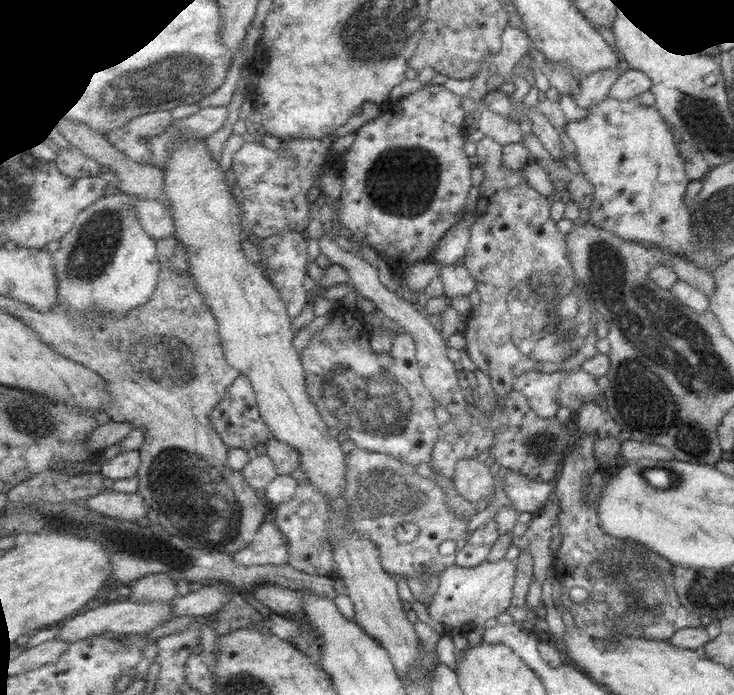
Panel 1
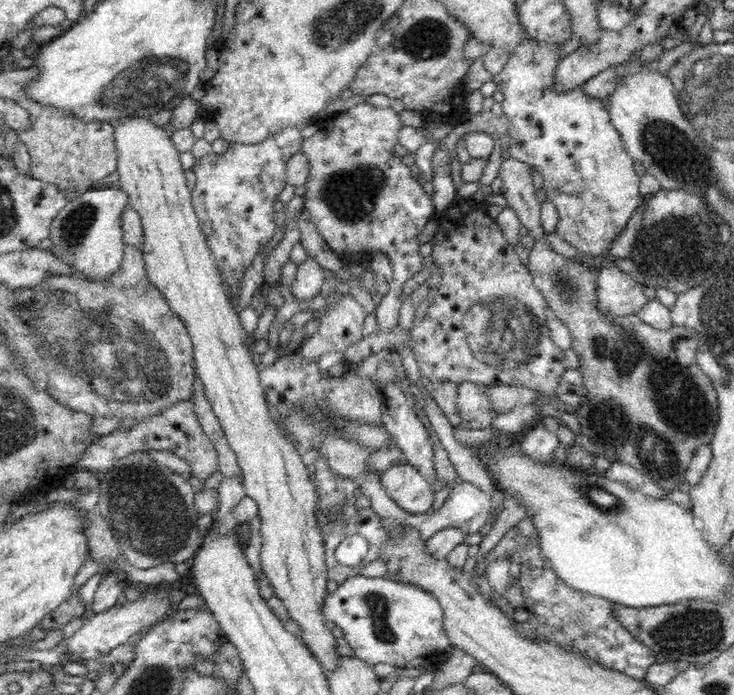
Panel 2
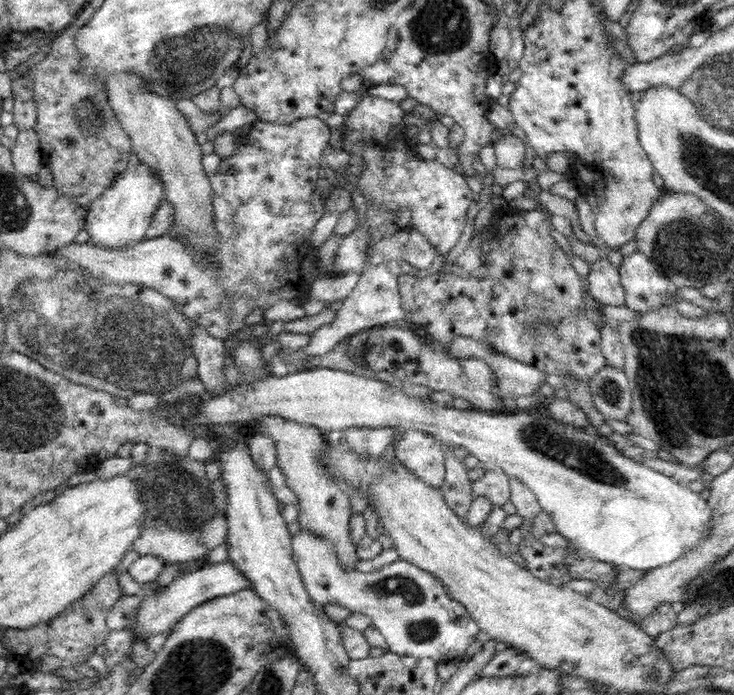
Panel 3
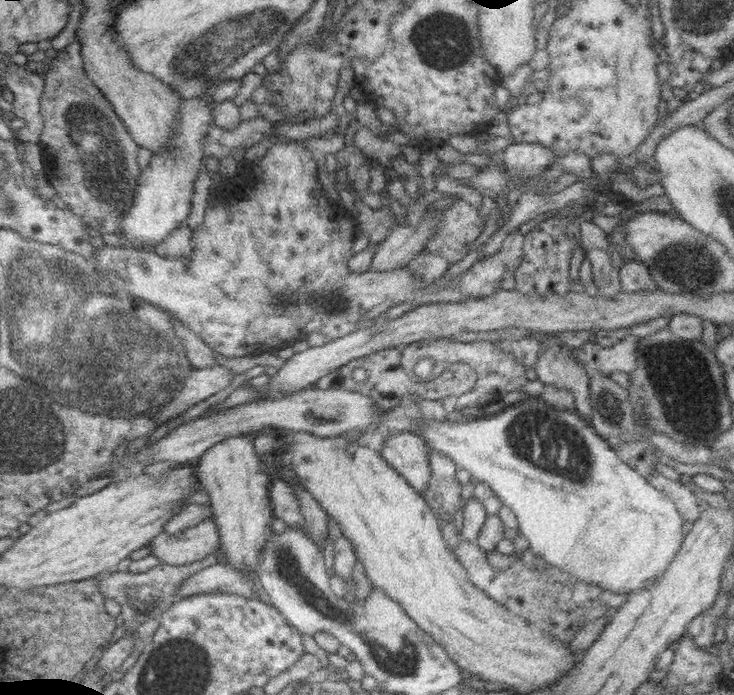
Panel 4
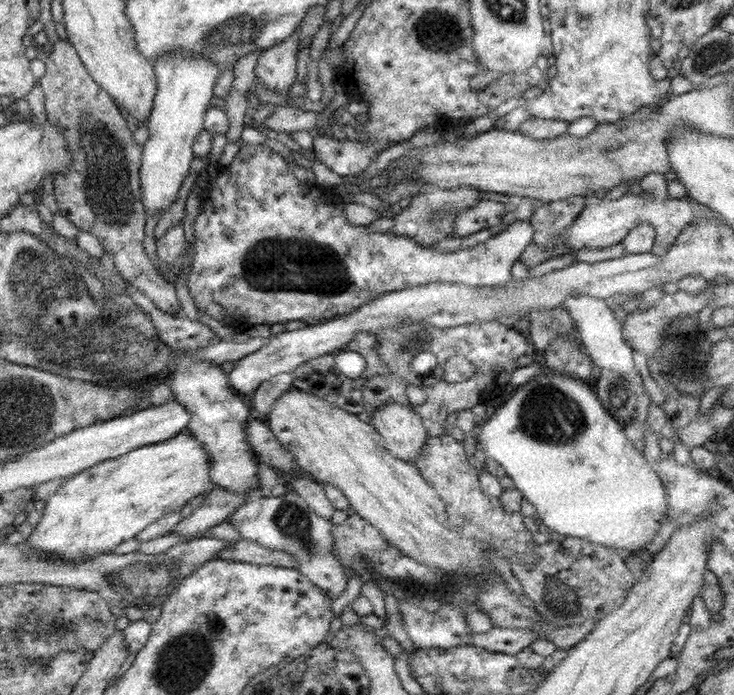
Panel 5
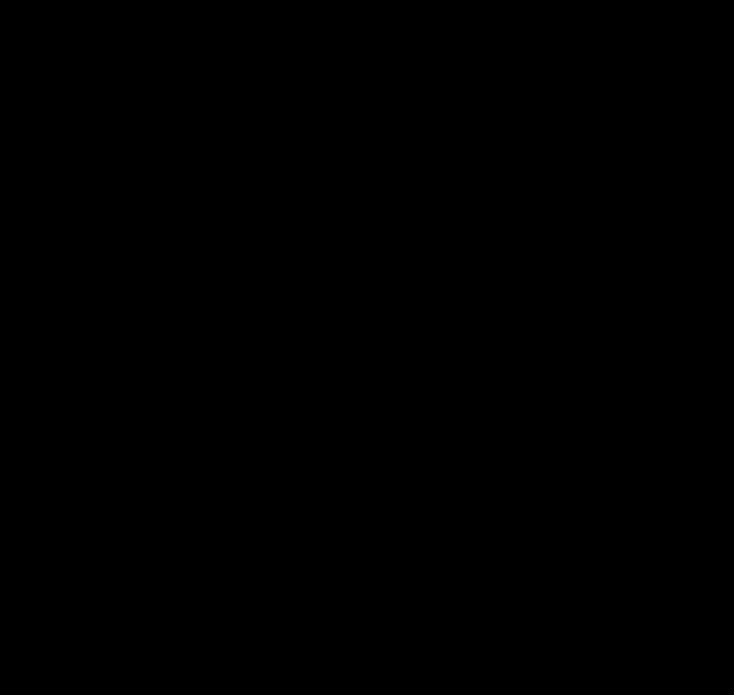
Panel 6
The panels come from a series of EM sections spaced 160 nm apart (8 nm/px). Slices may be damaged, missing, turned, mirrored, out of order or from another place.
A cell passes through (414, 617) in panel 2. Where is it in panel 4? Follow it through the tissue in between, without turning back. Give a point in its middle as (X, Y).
(292, 574)

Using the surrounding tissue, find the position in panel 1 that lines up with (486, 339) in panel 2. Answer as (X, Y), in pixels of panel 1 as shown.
(535, 327)

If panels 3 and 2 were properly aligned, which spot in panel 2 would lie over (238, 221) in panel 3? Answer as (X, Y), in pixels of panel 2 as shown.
(215, 230)

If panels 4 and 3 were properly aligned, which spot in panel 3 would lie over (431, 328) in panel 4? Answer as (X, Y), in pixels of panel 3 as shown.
(432, 308)

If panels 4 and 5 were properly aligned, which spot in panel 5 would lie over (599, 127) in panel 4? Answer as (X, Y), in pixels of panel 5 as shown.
(592, 104)

